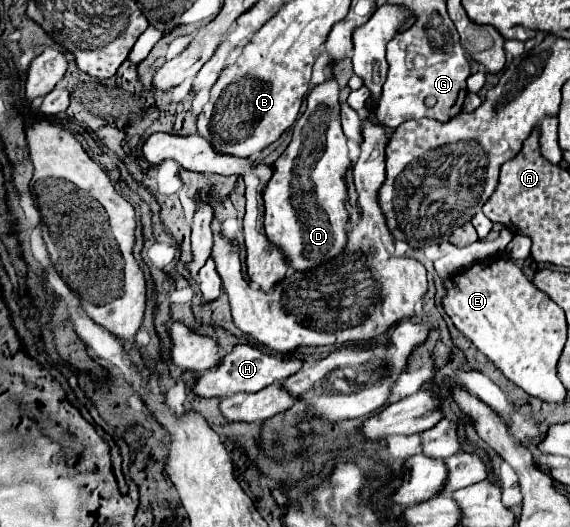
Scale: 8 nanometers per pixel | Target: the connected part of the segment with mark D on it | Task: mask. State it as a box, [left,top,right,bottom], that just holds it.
[264,77,350,271]

